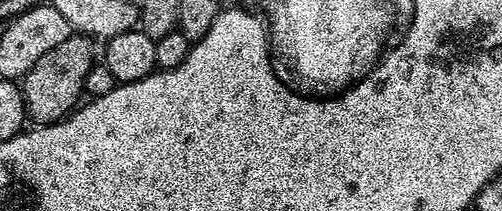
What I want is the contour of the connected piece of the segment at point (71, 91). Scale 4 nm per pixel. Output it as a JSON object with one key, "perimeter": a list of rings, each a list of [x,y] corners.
{"perimeter":[[[71,34],[67,40],[60,42],[60,46],[48,50],[48,54],[44,54],[44,58],[40,58],[40,62],[36,62],[36,66],[32,66],[32,70],[21,77],[20,87],[26,103],[26,114],[31,121],[34,120],[35,125],[57,124],[75,111],[84,96],[88,70],[96,63],[94,48],[90,43],[91,37]]]}

